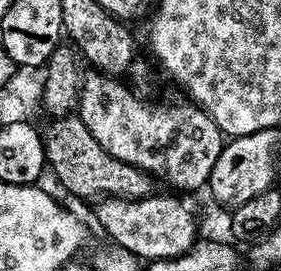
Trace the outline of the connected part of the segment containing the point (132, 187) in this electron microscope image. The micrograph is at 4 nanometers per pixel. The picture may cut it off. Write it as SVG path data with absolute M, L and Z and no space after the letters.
M62 116L55 126L44 130L44 145L46 147L47 167L58 177L58 182L70 194L78 198L123 198L126 201L136 201L149 198L155 193L155 179L145 174L132 164L124 164L124 160L116 160L100 144L96 144L96 136L88 132L81 118L77 116Z

